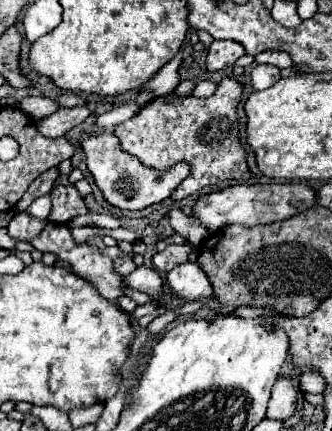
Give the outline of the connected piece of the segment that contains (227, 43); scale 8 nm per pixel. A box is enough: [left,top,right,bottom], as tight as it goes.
[206,40,244,72]

